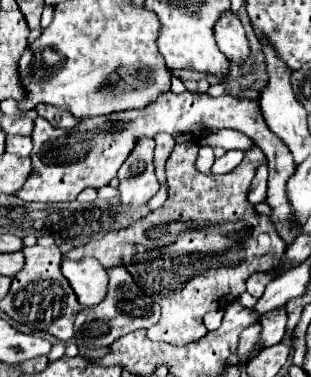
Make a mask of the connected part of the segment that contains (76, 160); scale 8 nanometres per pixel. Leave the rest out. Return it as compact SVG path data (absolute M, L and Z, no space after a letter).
M173 91L161 93L153 103L143 109L129 109L111 115L87 117L77 121L73 129L51 127L49 121L37 117L33 137L33 173L25 185L17 191L17 197L23 201L73 201L85 187L103 187L115 175L117 169L125 163L133 147L141 137L155 137L159 131L173 135L177 143L199 141L209 129L231 127L243 131L247 137L255 139L255 145L265 153L269 161L269 197L267 203L275 209L271 221L285 221L289 217L289 205L285 205L285 181L295 171L293 155L287 145L269 129L259 100L237 99L229 93L223 97L211 97L197 91L185 91L175 95Z

